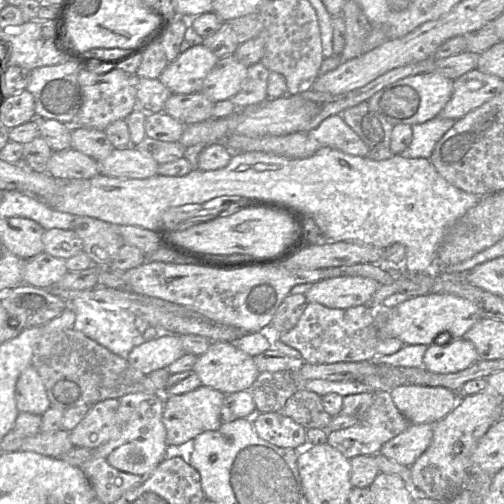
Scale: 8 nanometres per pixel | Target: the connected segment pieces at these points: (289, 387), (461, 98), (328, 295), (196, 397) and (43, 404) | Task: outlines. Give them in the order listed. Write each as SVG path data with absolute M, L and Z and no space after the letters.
M262 371L250 392L258 412L279 412L298 389L298 383L294 380L292 372Z
M471 70L453 80L451 98L436 117L458 120L478 108L501 89L503 79Z
M361 276L326 278L312 283L305 296L309 302L317 302L328 308L346 309L371 305L381 285L371 278Z
M200 386L180 395L165 396L163 423L168 446L180 445L189 448L189 444L199 434L218 429L222 424L220 413L225 396L224 393L207 386Z
M32 364L21 372L16 382L15 399L19 412L42 416L51 407L46 388Z

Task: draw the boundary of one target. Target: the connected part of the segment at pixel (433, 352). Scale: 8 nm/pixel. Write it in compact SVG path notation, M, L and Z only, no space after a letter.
M461 338L447 345L430 344L424 354L423 367L434 373L450 374L462 371L478 360L474 344Z

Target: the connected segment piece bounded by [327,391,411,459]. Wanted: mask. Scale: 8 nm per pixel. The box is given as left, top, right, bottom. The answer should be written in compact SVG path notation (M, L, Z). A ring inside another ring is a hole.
M375 391L373 393L374 401L371 407L358 418L357 424L328 434L327 443L348 459L360 455L376 455L386 442L404 432L411 424L395 405L391 392Z

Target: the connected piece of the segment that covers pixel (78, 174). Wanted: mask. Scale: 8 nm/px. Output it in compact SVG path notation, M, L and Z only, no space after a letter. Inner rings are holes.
M73 148L53 152L45 172L60 180L90 179L101 174L97 160Z

